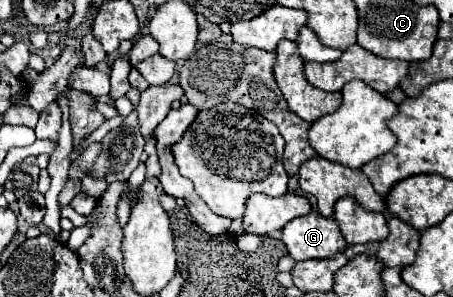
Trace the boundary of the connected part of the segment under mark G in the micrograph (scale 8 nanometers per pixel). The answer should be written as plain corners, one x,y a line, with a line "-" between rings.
315,211
287,223
283,227
281,239
287,247
287,253
295,261
327,259
341,253
347,247
339,223

